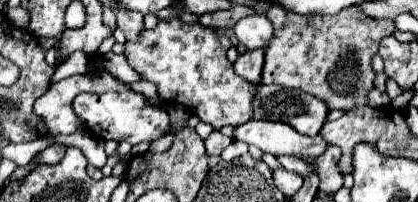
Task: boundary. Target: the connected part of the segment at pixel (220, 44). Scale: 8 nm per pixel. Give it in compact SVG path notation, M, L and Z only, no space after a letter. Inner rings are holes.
M180 18L158 20L154 30L142 30L134 42L124 44L124 56L128 64L140 74L142 80L156 84L164 102L182 104L192 110L202 122L214 128L238 126L240 122L252 120L252 100L256 84L236 76L232 64L226 58L230 38L200 24L184 24Z

